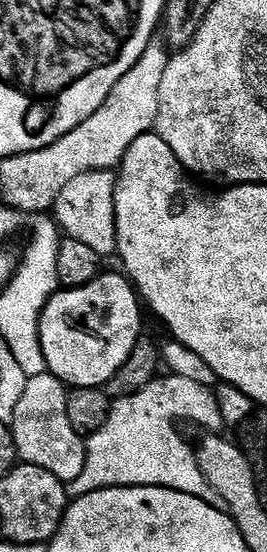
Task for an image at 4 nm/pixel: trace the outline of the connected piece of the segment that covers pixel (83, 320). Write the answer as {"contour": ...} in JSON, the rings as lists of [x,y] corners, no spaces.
{"contour":[[[119,271],[107,272],[96,276],[94,282],[86,286],[57,290],[40,315],[40,341],[48,372],[57,376],[69,389],[103,388],[106,382],[110,382],[110,378],[114,378],[114,374],[118,374],[118,366],[122,366],[122,362],[130,358],[130,350],[134,350],[134,346],[142,338],[142,301],[132,287],[132,281]]]}

